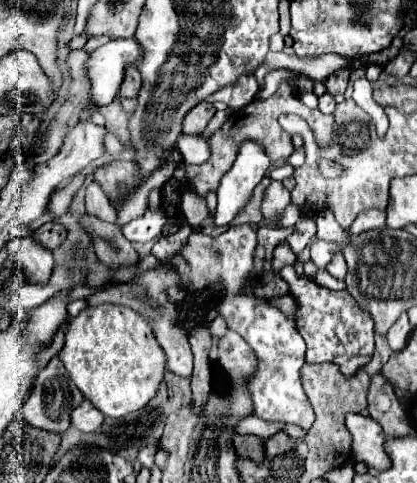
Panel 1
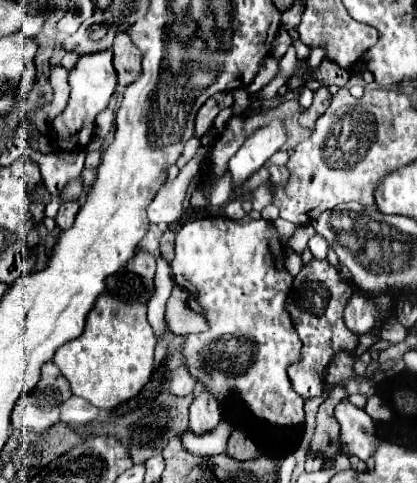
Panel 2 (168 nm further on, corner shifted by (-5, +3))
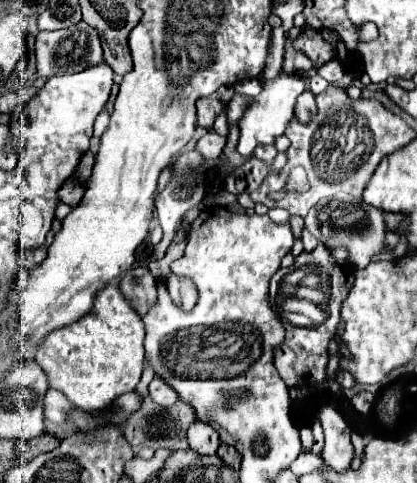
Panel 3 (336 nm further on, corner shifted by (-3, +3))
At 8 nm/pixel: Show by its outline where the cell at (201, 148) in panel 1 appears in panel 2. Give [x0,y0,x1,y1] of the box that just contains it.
[148,151,206,225]

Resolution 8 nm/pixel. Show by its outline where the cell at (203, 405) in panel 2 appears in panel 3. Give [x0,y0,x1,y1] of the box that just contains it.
[188,421,220,455]

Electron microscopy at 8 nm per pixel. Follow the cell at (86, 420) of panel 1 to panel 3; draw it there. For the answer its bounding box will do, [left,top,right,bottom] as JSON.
[42,389,74,423]

